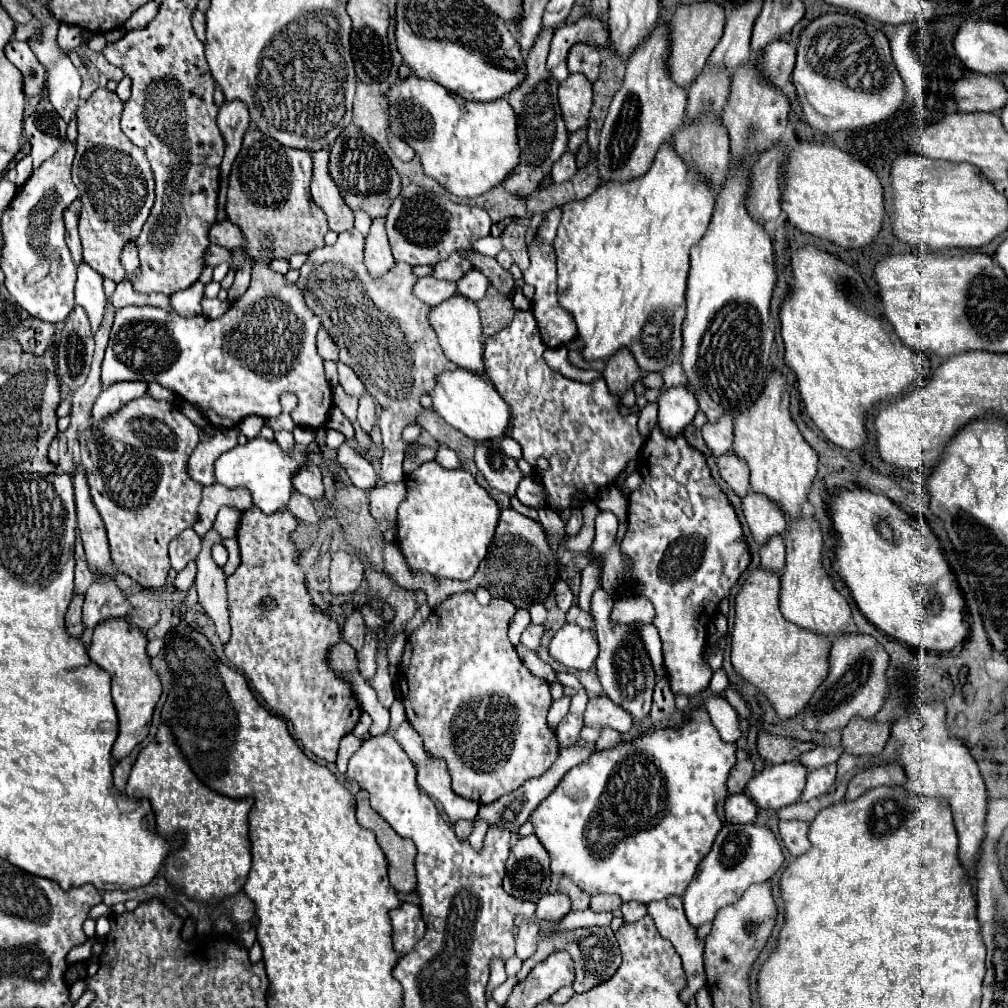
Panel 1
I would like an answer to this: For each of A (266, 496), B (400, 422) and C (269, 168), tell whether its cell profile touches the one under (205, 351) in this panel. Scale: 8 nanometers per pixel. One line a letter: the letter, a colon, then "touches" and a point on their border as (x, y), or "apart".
A: touches (304, 426)
B: touches (307, 304)
C: touches (261, 261)

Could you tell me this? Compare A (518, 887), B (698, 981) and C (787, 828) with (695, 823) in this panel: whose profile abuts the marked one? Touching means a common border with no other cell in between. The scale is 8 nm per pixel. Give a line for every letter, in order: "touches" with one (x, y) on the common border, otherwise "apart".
A: touches (545, 850)
B: touches (664, 898)
C: apart

